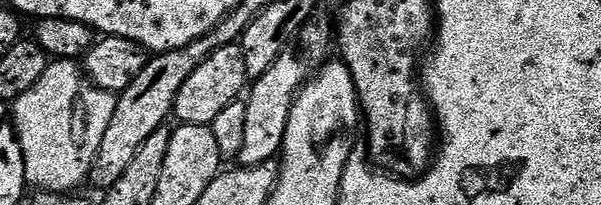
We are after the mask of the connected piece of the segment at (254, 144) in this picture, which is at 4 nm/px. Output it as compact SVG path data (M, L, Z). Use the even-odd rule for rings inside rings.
M311 18L306 24L302 24L301 30L297 33L293 43L285 47L279 54L279 58L275 58L275 66L271 66L271 70L267 70L267 74L263 74L258 80L252 81L251 87L244 97L247 106L247 118L245 119L243 150L239 150L236 159L238 165L247 168L259 166L259 162L267 162L280 153L281 143L287 130L287 118L291 114L291 106L297 99L297 93L301 91L306 82L312 80L321 71L322 66L330 59L331 53L329 51L332 48L334 51L335 48L334 25L328 24L325 20L317 19Z

